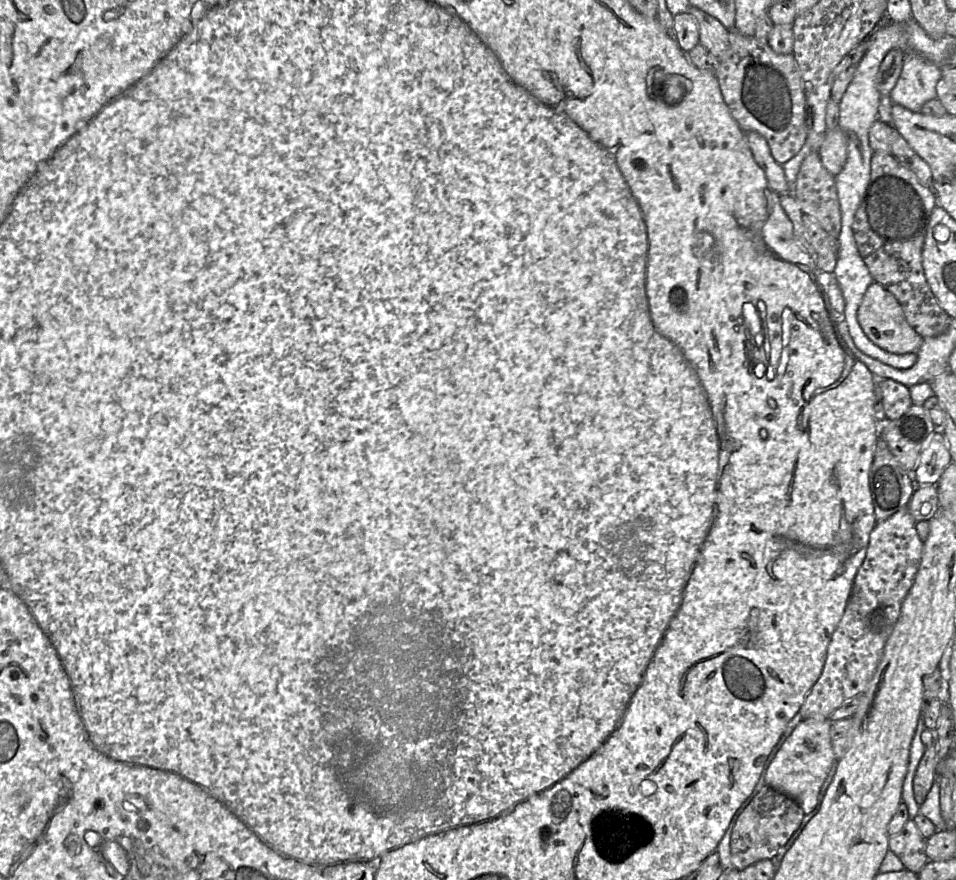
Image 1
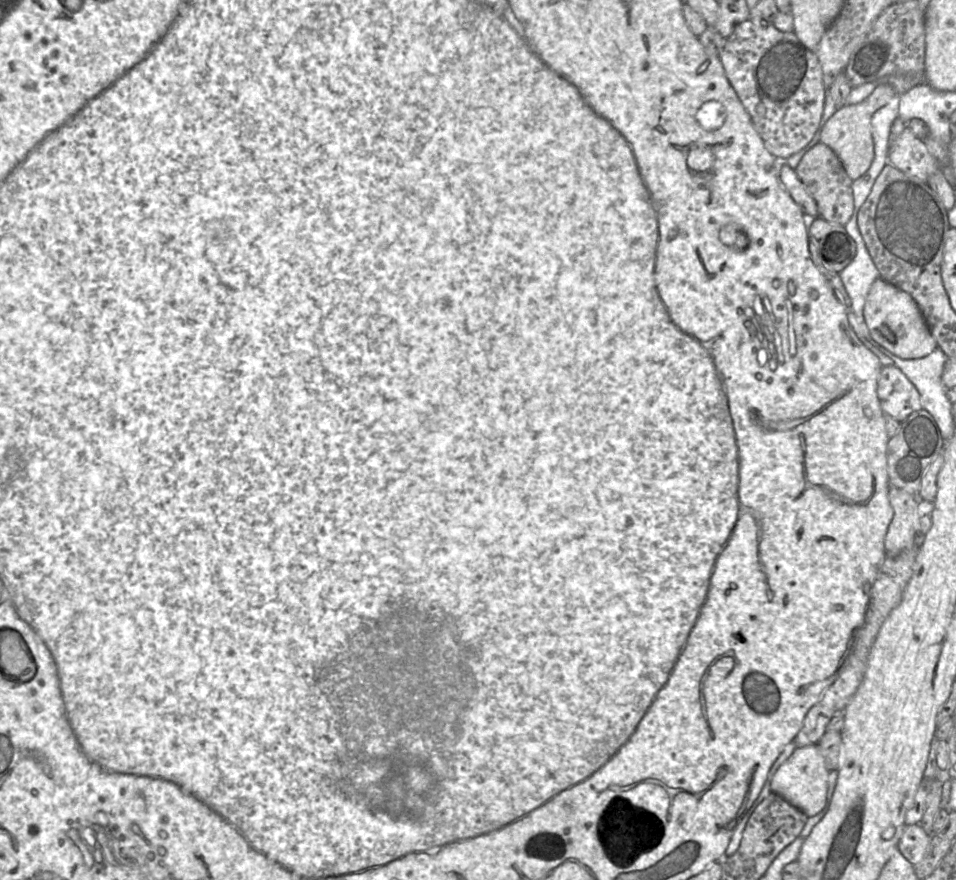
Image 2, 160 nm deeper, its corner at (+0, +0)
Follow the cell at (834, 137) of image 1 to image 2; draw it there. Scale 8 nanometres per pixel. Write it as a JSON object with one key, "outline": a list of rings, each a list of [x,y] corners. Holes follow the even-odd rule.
{"outline":[[[881,83],[862,102],[854,105],[846,104],[838,109],[823,126],[820,142],[835,152],[852,181],[862,176],[869,169],[874,158],[874,144],[871,133],[872,115],[895,98],[896,95],[897,93],[891,85]]]}

